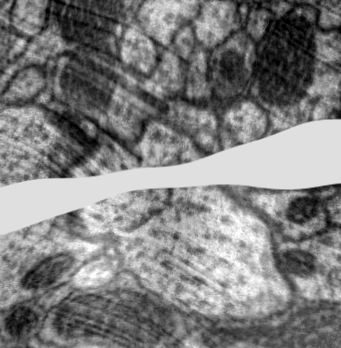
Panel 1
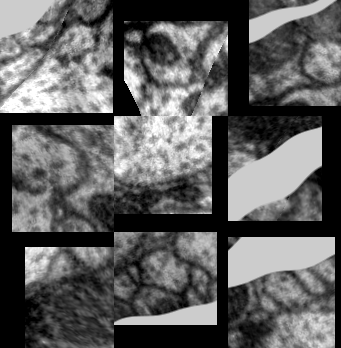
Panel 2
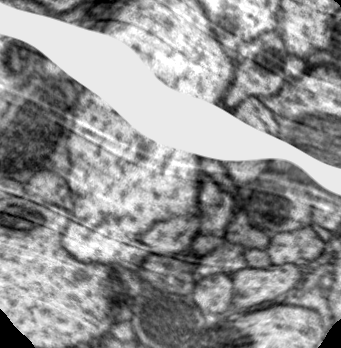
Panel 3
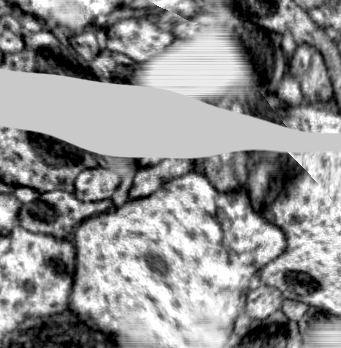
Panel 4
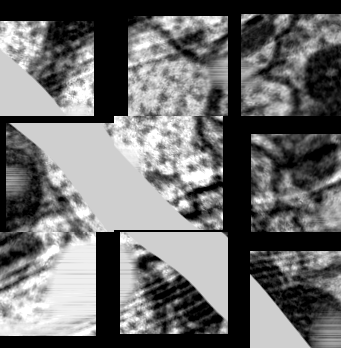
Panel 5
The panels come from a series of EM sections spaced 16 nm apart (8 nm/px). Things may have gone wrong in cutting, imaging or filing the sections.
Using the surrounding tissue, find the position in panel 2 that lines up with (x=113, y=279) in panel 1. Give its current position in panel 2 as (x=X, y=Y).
(x=76, y=261)

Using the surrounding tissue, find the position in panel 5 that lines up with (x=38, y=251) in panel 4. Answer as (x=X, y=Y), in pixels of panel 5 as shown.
(x=214, y=21)

